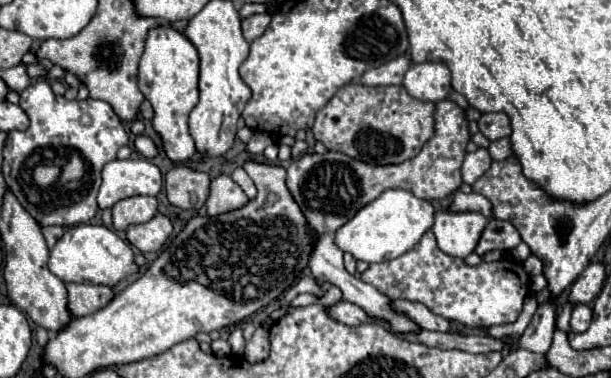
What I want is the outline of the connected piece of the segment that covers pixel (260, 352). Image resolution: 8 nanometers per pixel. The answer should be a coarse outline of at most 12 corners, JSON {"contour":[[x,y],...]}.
{"contour":[[259,326],[247,342],[245,358],[263,362],[269,356],[269,330]]}

